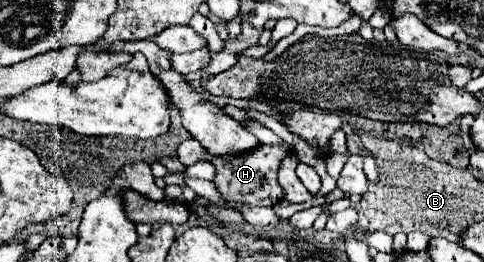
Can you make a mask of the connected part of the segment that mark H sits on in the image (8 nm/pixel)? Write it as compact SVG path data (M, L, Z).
M190 138L184 140L178 146L178 156L180 162L184 166L194 164L198 160L210 160L216 166L216 176L214 176L214 186L216 190L222 194L222 198L230 204L242 204L246 208L260 208L260 206L274 206L278 202L284 200L284 188L278 182L278 168L280 162L292 152L292 146L288 142L276 144L276 146L268 146L268 144L260 144L248 152L240 152L240 154L224 154L224 156L212 156L208 152L204 152L204 146Z

